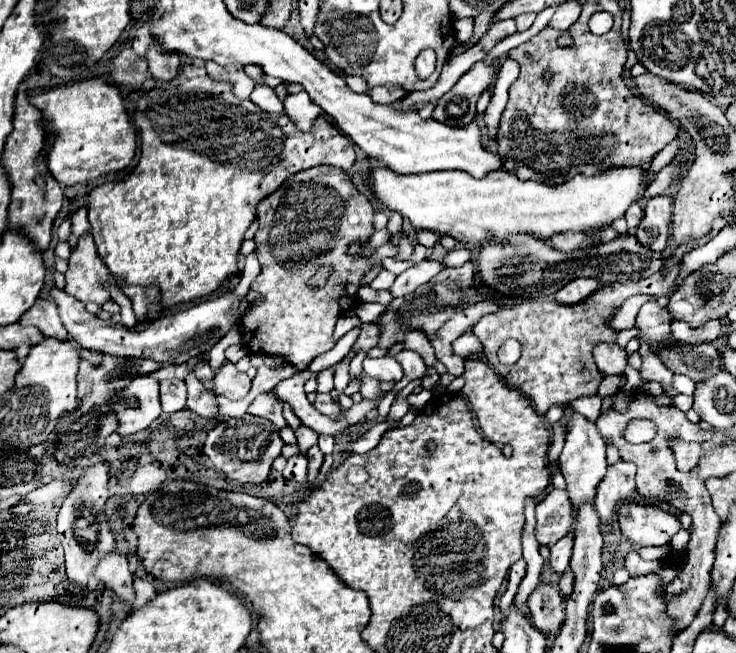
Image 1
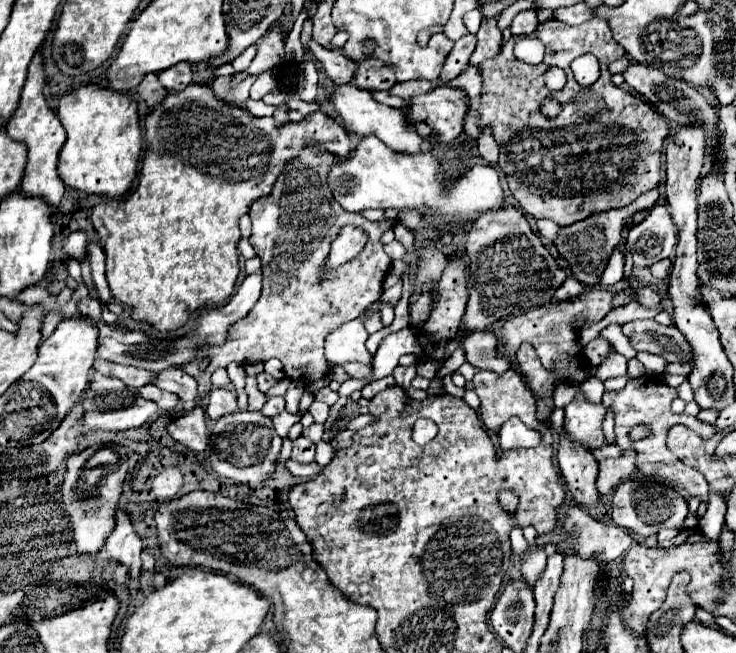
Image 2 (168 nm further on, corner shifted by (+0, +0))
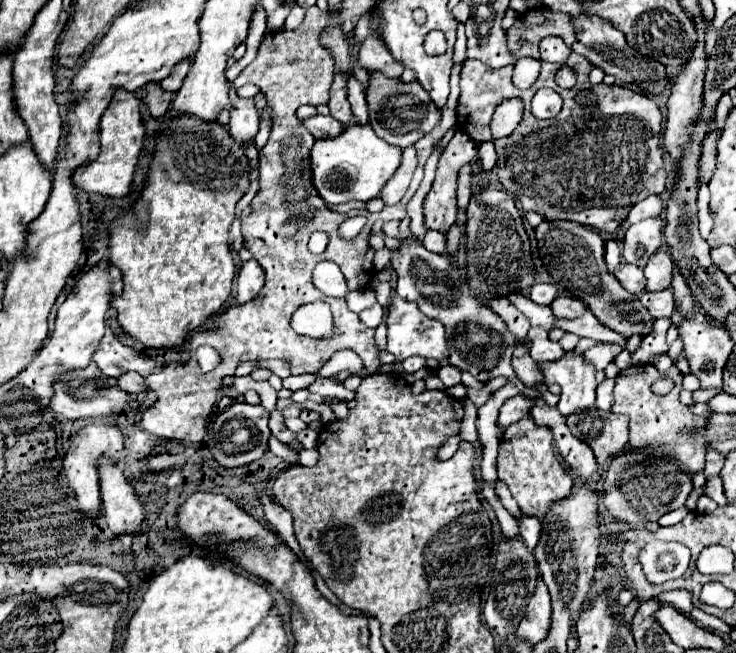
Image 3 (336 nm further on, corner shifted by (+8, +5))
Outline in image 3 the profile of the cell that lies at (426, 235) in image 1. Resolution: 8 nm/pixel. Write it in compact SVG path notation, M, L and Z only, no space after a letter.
M409 146L403 150L403 160L401 160L399 168L395 170L395 176L391 176L391 180L383 186L381 200L385 204L389 204L389 206L397 204L403 198L403 194L409 188L415 166L417 166L417 152L415 152L415 146Z

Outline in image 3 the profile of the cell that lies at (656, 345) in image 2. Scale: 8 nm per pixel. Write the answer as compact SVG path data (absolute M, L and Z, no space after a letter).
M543 220L535 228L535 238L537 238L543 266L547 268L553 282L565 288L567 292L571 292L575 298L583 300L601 324L609 326L611 330L627 338L633 334L649 332L645 330L647 326L653 326L653 318L649 310L639 302L639 296L627 292L619 284L619 280L609 274L603 256L605 254L603 236L597 230L579 226L575 222L565 222L565 220Z

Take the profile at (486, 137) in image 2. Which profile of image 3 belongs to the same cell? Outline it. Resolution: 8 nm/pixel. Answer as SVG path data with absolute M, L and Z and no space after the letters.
M489 144L479 146L479 160L481 160L483 170L493 170L493 168L497 166L497 154L495 154L495 148L489 146Z

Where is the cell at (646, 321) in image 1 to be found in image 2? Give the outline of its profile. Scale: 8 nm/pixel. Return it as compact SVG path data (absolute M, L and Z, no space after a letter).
M641 287L637 289L637 301L647 307L647 309L655 309L661 305L661 297L657 291L653 291L651 287Z

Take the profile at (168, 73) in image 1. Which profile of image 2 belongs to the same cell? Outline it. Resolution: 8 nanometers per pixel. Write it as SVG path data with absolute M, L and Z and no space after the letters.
M179 63L179 65L173 65L171 69L165 69L163 73L157 73L161 85L167 89L167 91L181 91L185 89L189 83L191 83L191 65L189 63Z

